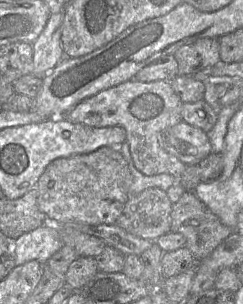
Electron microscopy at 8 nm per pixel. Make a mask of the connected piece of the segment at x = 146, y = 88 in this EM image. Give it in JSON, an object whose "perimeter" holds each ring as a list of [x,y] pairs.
{"perimeter":[[[134,78],[83,100],[69,111],[65,118],[96,128],[123,127],[134,165],[142,174],[169,174],[178,179],[185,172],[187,165],[164,150],[159,143],[159,135],[182,121],[182,107],[183,102],[174,92],[171,82],[140,82]]]}

